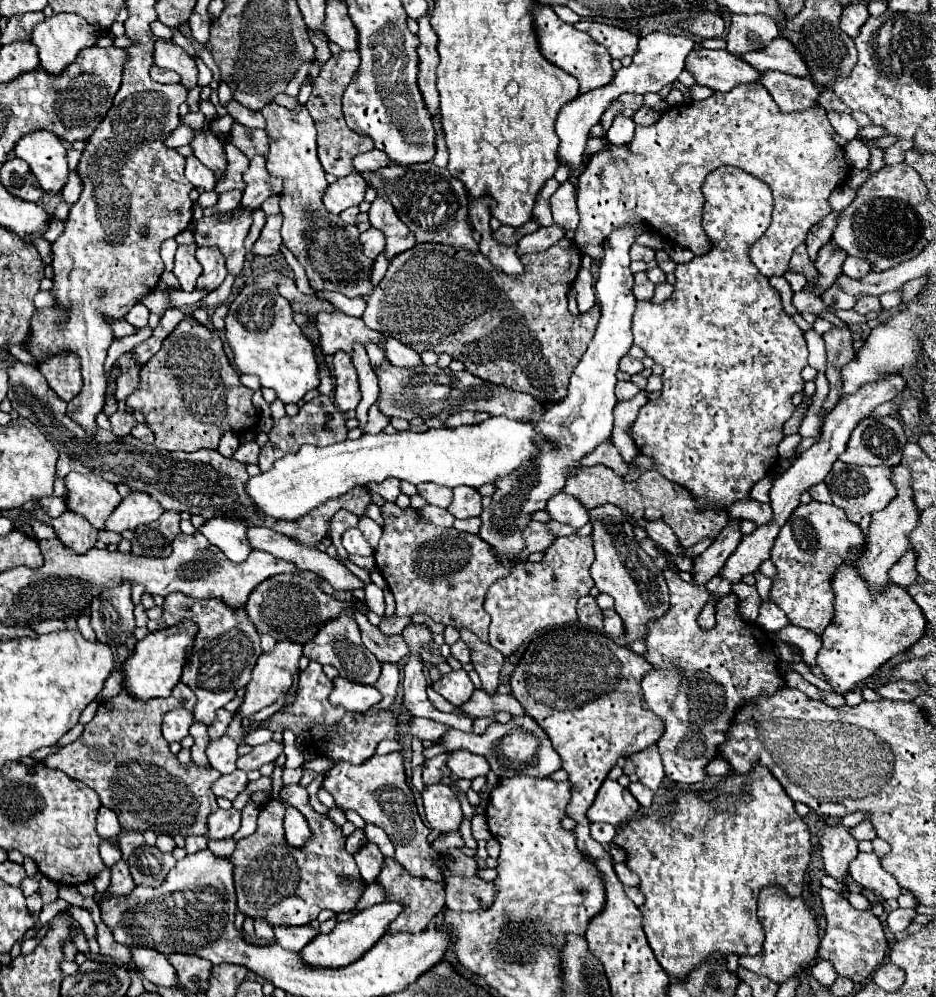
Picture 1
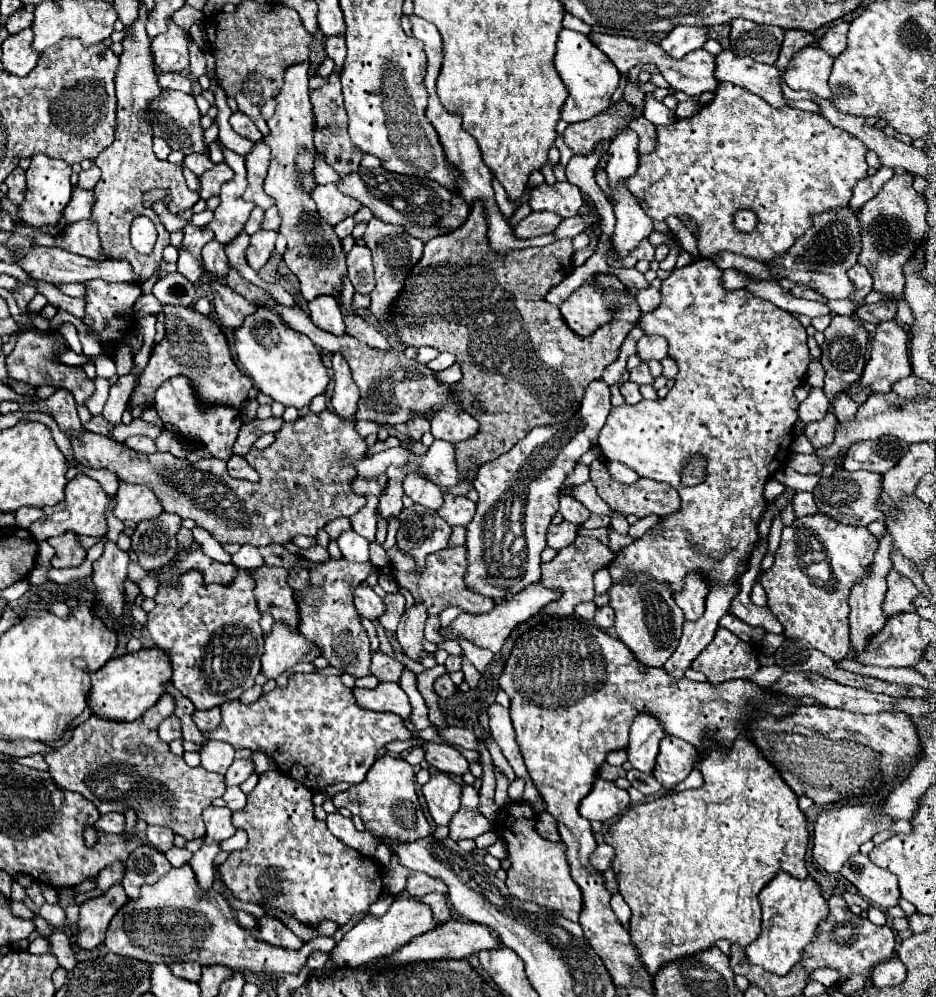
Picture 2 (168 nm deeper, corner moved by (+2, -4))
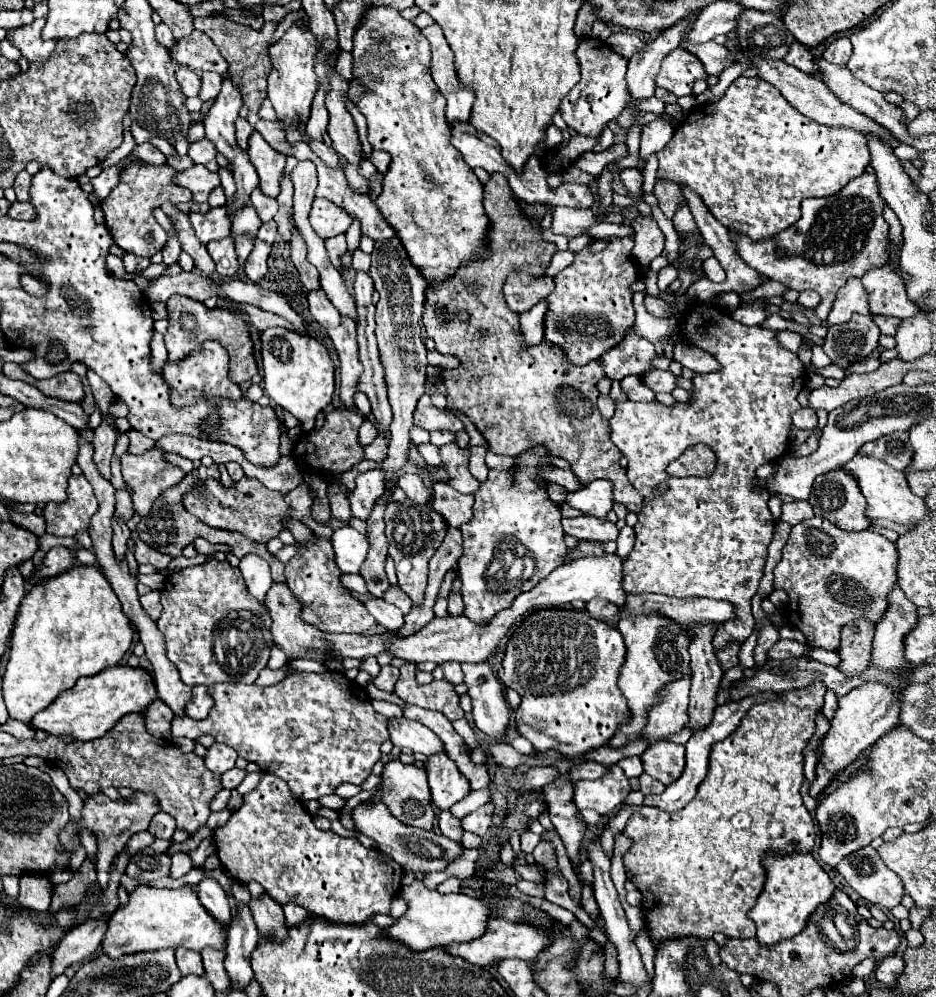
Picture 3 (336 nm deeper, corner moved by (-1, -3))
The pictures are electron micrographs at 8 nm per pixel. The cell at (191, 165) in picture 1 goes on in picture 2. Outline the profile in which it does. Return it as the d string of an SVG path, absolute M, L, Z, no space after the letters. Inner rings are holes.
M190 154L190 156L184 158L184 166L190 168L196 176L202 176L206 170L212 170L214 164L212 164L210 158L204 156L204 154Z

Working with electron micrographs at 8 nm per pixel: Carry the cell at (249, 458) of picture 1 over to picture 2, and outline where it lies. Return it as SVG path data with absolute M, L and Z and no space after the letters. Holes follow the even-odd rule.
M232 454L232 458L228 460L228 472L234 476L234 478L246 478L250 482L258 482L258 472L246 462L244 456L238 456L238 454Z

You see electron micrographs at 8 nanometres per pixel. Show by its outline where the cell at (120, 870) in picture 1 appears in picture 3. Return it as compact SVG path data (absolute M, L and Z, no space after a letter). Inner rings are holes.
M87 919L83 925L77 925L71 929L63 941L57 945L57 949L51 953L51 979L65 973L67 967L75 963L89 961L91 955L101 945L101 939L105 935L107 921L91 921Z

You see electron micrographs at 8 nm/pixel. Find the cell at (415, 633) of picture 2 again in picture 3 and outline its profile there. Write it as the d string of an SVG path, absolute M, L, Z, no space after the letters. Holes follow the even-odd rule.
M389 501L385 507L385 535L389 541L389 555L395 561L395 571L399 579L399 587L411 597L413 605L423 601L423 593L427 587L427 565L435 555L435 549L441 545L447 525L443 515L437 515L427 505L415 505L413 501Z

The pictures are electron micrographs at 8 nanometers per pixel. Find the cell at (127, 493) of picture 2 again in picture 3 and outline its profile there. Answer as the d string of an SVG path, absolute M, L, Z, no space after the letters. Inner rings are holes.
M151 449L143 455L125 453L121 457L123 479L133 487L133 509L143 517L151 503L171 485L177 485L187 473L165 459L165 451Z

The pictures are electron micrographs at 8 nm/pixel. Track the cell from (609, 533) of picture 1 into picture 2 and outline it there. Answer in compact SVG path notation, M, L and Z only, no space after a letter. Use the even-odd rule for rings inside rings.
M628 572L622 582L612 582L608 588L610 606L616 612L614 630L618 638L634 652L634 656L650 666L664 666L682 634L684 612L676 606L668 582L658 582L648 574Z

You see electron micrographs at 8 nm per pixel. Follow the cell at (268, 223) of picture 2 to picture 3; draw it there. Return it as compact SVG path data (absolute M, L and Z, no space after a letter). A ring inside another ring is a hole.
M267 221L267 223L263 223L263 225L259 227L257 239L265 241L265 243L273 243L275 235L277 235L277 225L275 225L275 221Z

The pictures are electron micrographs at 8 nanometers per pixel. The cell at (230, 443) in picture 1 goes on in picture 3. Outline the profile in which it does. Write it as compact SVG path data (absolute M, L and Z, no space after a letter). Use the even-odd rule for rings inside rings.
M205 341L201 345L201 349L197 349L195 353L189 353L185 359L177 361L177 363L165 363L163 367L163 375L167 377L167 381L171 381L171 401L175 401L175 405L183 407L183 405L191 405L191 401L195 401L195 397L241 397L241 389L235 381L231 381L229 373L229 353L217 343L217 341Z

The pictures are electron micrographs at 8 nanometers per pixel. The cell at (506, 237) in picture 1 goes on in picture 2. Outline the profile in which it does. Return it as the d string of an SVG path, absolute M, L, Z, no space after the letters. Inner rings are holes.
M532 212L530 216L526 216L514 228L514 236L520 238L520 240L544 236L544 234L550 234L560 222L562 222L562 218L558 214L552 214L552 212Z

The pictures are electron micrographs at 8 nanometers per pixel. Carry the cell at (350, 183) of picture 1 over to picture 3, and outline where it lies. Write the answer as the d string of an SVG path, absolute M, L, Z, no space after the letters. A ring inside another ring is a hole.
M315 199L309 221L311 221L315 233L319 233L321 239L341 235L353 223L349 213L345 213L341 207L337 207L335 203L331 203L327 199Z

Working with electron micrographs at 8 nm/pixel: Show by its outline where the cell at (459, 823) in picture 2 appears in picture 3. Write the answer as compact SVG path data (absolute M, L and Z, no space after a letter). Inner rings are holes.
M487 803L481 809L469 813L465 819L461 819L461 825L463 825L465 831L471 831L471 833L483 837L487 833L489 825L491 825L493 815L495 815L495 805L493 803Z

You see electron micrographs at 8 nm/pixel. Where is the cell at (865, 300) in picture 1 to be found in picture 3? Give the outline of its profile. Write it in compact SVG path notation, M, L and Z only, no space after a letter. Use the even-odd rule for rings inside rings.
M873 315L873 321L877 323L877 327L881 329L883 335L895 335L897 333L897 327L901 323L901 319L895 319L895 317L881 317L881 315Z

